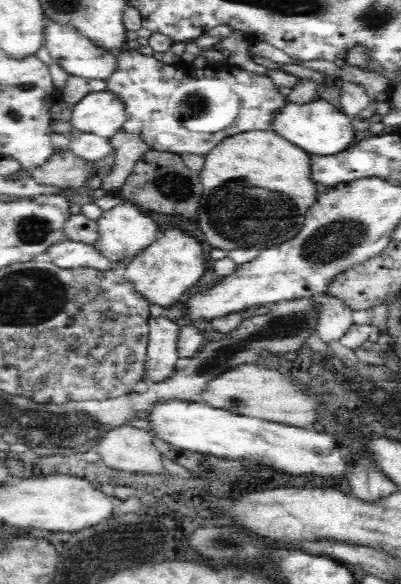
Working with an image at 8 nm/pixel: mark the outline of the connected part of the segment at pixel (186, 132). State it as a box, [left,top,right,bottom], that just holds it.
[105,50,288,157]

